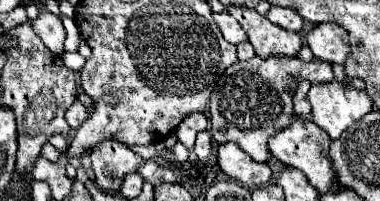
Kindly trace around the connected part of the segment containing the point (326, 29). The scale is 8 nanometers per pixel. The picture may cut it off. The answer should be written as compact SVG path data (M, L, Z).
M320 23L308 31L306 43L312 49L314 57L326 63L340 63L344 65L346 57L350 55L348 33L338 23Z

